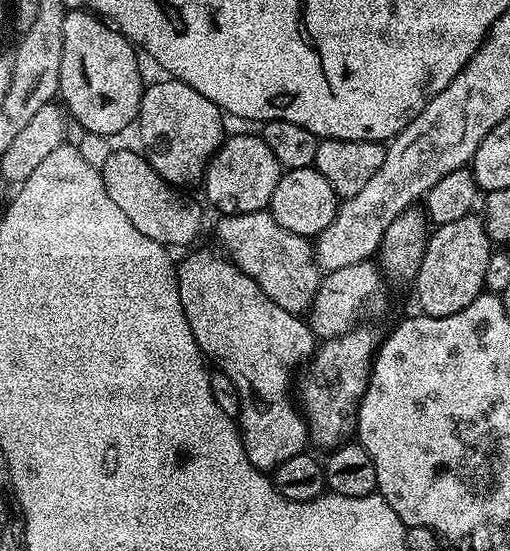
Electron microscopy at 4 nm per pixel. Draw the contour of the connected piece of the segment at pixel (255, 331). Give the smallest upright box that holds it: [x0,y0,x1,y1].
[177,251,317,473]

